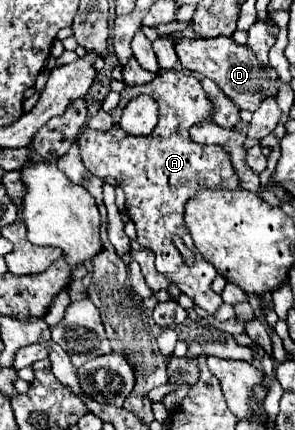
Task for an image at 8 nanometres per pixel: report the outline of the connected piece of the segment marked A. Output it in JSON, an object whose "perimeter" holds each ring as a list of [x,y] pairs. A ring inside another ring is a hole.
{"perimeter":[[[160,71],[154,81],[146,83],[146,85],[136,85],[136,87],[124,87],[122,93],[120,93],[120,103],[116,109],[110,111],[112,119],[114,119],[114,125],[108,129],[108,131],[96,131],[96,129],[90,129],[86,127],[78,139],[78,145],[80,145],[80,157],[82,157],[82,163],[84,167],[94,173],[94,175],[100,175],[100,177],[114,177],[116,183],[124,189],[124,195],[126,195],[126,211],[130,215],[130,219],[134,221],[136,225],[136,231],[138,231],[138,243],[146,249],[150,249],[154,255],[156,255],[156,269],[158,273],[162,273],[164,277],[168,277],[172,283],[176,283],[180,287],[182,293],[186,293],[198,307],[206,309],[208,313],[216,313],[216,309],[222,305],[222,297],[216,295],[212,291],[212,281],[216,277],[216,269],[196,251],[194,247],[194,241],[186,229],[186,223],[184,223],[184,207],[186,203],[196,195],[198,189],[238,189],[240,183],[238,183],[238,177],[232,169],[232,163],[230,163],[230,155],[222,149],[222,147],[216,147],[216,145],[198,145],[190,139],[190,133],[188,129],[202,121],[202,119],[210,119],[210,99],[206,97],[202,85],[200,85],[200,79],[196,79],[194,75],[184,75],[182,71]],[[142,93],[148,93],[154,97],[154,101],[158,103],[158,125],[156,129],[150,133],[150,135],[130,135],[130,133],[122,133],[122,127],[120,127],[120,115],[124,111],[124,107],[128,105],[128,101],[134,97],[134,95],[142,95]],[[174,235],[180,235],[186,243],[186,247],[190,251],[196,253],[196,265],[194,267],[186,267],[186,263],[182,261],[182,255],[180,251],[176,249],[172,237]]]}

